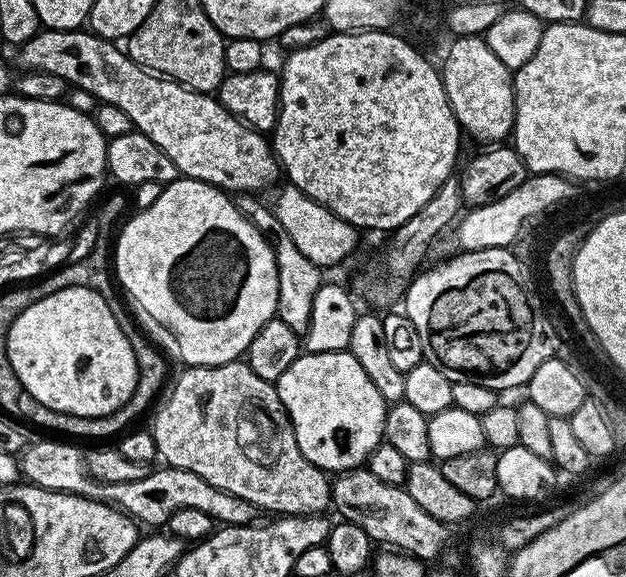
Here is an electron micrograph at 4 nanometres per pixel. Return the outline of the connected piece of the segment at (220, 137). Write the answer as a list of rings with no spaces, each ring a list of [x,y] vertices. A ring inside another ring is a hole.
[[[47,27],[38,31],[35,37],[31,37],[31,41],[16,48],[17,63],[22,72],[55,73],[55,77],[63,77],[63,81],[70,88],[86,91],[101,103],[123,109],[123,113],[131,117],[134,128],[151,137],[151,141],[155,141],[155,145],[159,145],[159,149],[163,149],[163,153],[167,153],[167,157],[175,161],[178,172],[184,178],[211,183],[229,193],[261,193],[261,190],[279,175],[277,156],[273,153],[270,140],[262,132],[241,122],[226,109],[220,98],[204,91],[193,91],[173,79],[144,71],[142,67],[135,65],[135,61],[131,61],[128,53],[117,47],[120,46],[114,40],[99,37],[88,29],[72,31]]]

